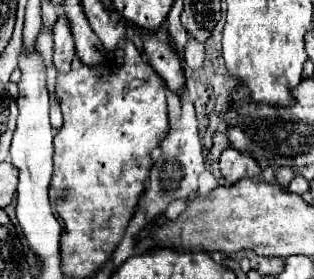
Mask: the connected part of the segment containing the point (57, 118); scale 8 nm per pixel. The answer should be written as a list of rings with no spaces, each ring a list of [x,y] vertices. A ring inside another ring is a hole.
[[[54,99],[51,101],[51,106],[50,106],[50,122],[55,130],[58,131],[62,128],[63,118],[60,106],[58,104],[58,101]]]

